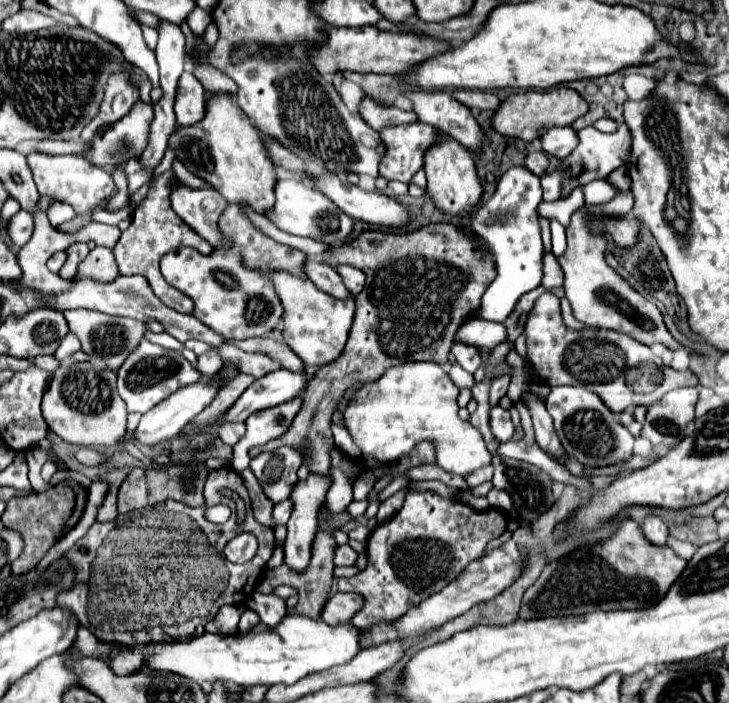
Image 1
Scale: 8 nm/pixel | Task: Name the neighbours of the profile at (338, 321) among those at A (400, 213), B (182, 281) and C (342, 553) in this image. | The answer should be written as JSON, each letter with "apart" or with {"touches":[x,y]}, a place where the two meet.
{"A":"apart","B":{"touches":[276,290]},"C":"apart"}

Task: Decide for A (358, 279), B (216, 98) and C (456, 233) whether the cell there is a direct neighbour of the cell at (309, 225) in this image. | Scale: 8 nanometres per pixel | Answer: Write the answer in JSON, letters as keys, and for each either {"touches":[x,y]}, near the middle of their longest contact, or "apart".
{"A":"apart","B":{"touches":[274,200]},"C":{"touches":[337,244]}}

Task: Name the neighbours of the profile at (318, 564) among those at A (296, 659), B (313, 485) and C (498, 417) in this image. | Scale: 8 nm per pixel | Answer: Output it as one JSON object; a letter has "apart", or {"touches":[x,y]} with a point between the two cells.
{"A":{"touches":[303,615]},"B":{"touches":[310,556]},"C":"apart"}

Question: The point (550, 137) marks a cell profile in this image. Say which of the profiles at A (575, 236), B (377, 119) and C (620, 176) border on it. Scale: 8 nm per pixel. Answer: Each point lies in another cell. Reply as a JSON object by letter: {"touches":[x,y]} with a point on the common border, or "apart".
{"A":"apart","B":"apart","C":"apart"}

